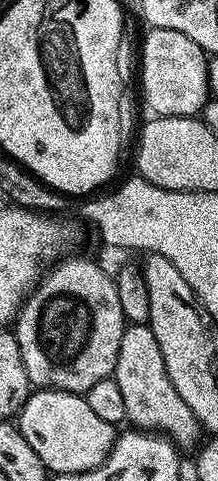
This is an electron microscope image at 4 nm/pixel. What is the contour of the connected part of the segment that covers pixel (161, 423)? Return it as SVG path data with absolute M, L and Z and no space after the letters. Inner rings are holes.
M131 323L121 335L121 347L117 347L117 363L113 380L121 387L122 400L125 403L125 415L136 430L162 435L176 450L194 450L200 444L201 426L193 411L177 395L177 387L165 371L165 359L161 359L161 347L157 344L157 335L153 335L150 324Z

